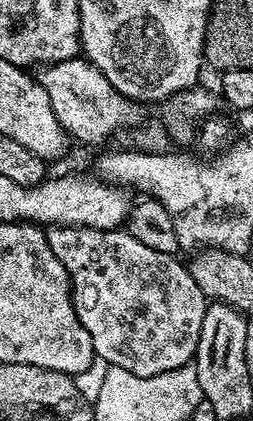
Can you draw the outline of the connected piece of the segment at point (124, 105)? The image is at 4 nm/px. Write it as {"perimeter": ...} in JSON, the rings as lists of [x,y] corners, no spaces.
{"perimeter":[[[85,57],[43,66],[37,71],[36,79],[48,92],[52,112],[56,112],[56,120],[60,120],[71,139],[79,138],[90,146],[98,146],[108,141],[117,130],[126,130],[134,125],[137,127],[143,121],[143,107],[116,92],[116,88],[112,88],[112,84],[108,84],[105,76]]]}

